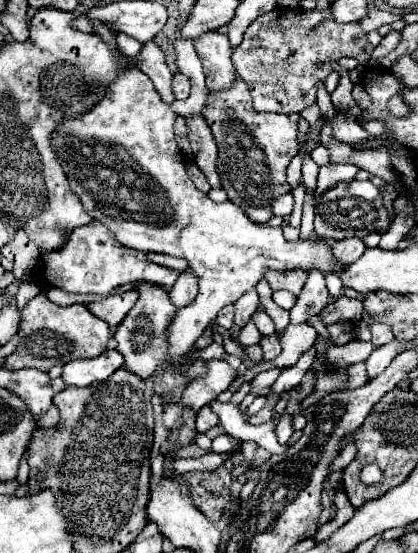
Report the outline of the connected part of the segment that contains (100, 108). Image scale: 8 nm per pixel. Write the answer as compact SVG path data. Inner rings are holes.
M130 67L130 69L118 71L116 79L110 81L106 89L108 91L104 93L104 97L90 111L76 115L72 119L60 121L60 125L56 127L52 135L52 147L68 177L70 189L78 195L86 213L92 219L106 225L114 233L118 243L136 251L144 251L144 253L154 251L154 253L164 253L172 257L184 257L190 269L198 275L198 281L200 281L198 297L188 307L176 311L174 319L170 321L170 329L166 337L168 359L150 377L150 383L156 395L160 397L166 395L170 401L178 401L188 379L182 375L182 367L172 365L172 361L180 359L192 349L194 341L216 319L222 307L236 303L244 293L252 291L266 269L308 271L310 267L316 267L322 273L330 273L330 271L338 271L338 267L334 263L330 245L318 243L312 239L306 239L306 241L298 239L290 243L284 239L282 227L264 227L264 225L252 223L238 205L230 201L214 203L206 193L196 189L192 179L186 173L186 161L174 139L176 113L170 111L170 107L160 99L158 91L140 69Z

